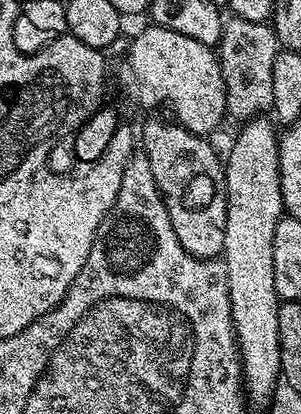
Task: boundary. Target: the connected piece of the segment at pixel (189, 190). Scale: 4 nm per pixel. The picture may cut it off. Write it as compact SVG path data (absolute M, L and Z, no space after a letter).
M148 121L142 130L142 154L150 162L155 184L163 195L170 224L178 242L192 257L217 259L224 251L228 199L223 163L205 137L193 134L179 123Z

